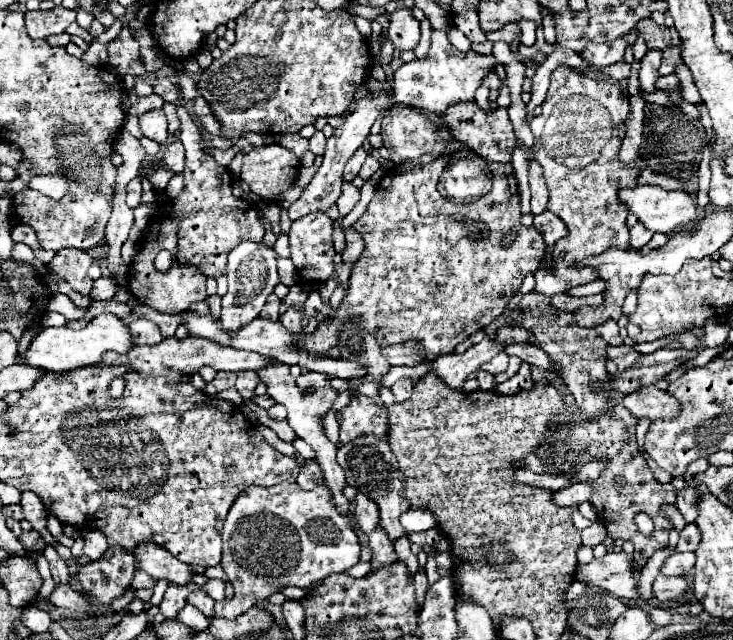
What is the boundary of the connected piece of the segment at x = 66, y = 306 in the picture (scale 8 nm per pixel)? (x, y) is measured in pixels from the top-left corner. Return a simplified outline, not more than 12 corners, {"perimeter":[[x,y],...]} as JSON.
{"perimeter":[[65,294],[47,302],[47,312],[59,312],[67,320],[85,318],[85,310]]}

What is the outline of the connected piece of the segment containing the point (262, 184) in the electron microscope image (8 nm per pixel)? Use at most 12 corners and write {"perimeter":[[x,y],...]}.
{"perimeter":[[281,144],[245,154],[239,178],[273,202],[293,184],[299,158]]}

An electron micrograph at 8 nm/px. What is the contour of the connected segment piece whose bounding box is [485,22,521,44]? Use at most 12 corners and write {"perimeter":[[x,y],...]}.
{"perimeter":[[509,22],[500,30],[487,32],[491,42],[503,40],[511,44],[521,36],[516,22]]}

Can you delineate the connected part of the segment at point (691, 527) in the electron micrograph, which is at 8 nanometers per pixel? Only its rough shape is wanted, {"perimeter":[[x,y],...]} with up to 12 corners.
{"perimeter":[[695,524],[679,532],[677,550],[695,552],[701,534]]}

